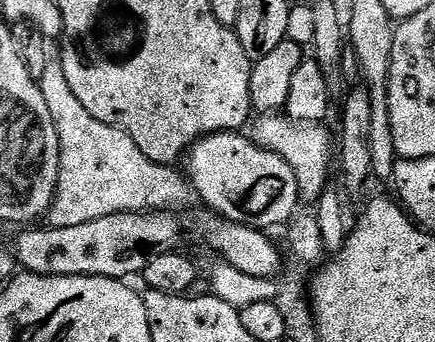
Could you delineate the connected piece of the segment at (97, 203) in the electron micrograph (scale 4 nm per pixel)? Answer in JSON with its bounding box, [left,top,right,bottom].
[37,61,189,228]

